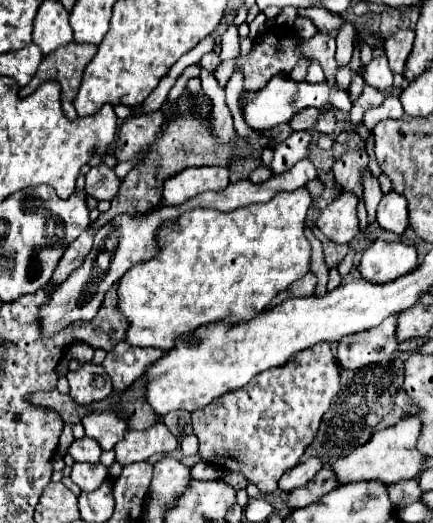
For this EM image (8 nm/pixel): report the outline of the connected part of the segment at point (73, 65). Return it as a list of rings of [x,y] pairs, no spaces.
[[[68,43],[64,49],[56,49],[56,53],[46,55],[40,63],[40,69],[32,77],[32,81],[24,89],[20,89],[20,97],[28,97],[44,81],[58,81],[62,87],[62,93],[60,93],[62,111],[68,119],[76,119],[78,115],[72,101],[80,89],[82,73],[86,65],[92,61],[96,51],[98,51],[96,45]]]

